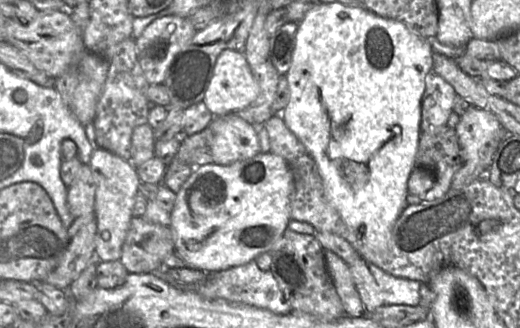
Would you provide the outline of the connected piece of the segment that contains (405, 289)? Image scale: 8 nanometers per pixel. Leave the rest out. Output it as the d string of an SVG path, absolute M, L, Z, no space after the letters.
M372 263L368 268L380 288L384 305L419 305L419 281L395 277Z

